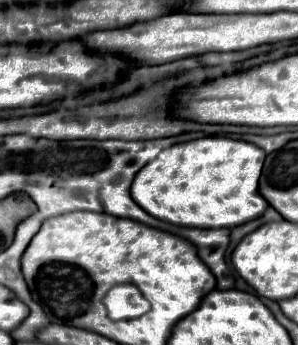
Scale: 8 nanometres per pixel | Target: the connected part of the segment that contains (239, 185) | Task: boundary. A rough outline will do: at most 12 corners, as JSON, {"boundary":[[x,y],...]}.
{"boundary":[[202,137],[142,167],[132,199],[182,227],[260,217],[266,153]]}

